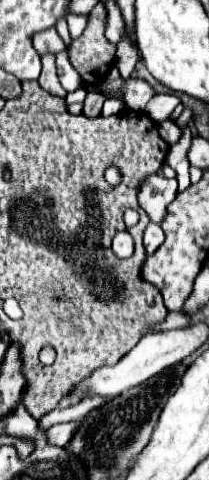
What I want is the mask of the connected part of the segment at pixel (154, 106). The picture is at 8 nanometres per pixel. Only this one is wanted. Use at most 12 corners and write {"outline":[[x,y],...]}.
{"outline":[[174,94],[154,96],[146,112],[156,122],[170,118],[180,98]]}

